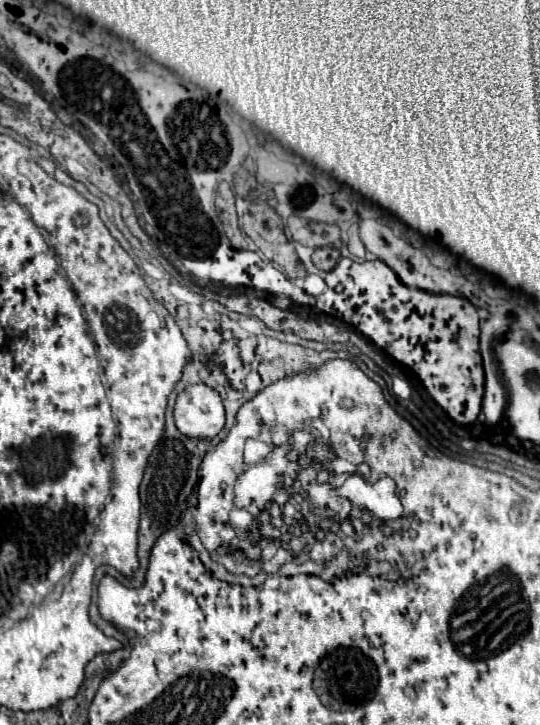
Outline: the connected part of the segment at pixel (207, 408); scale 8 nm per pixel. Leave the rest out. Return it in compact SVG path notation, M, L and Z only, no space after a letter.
M205 382L189 384L177 394L175 424L185 436L213 438L225 426L225 408L219 392Z

